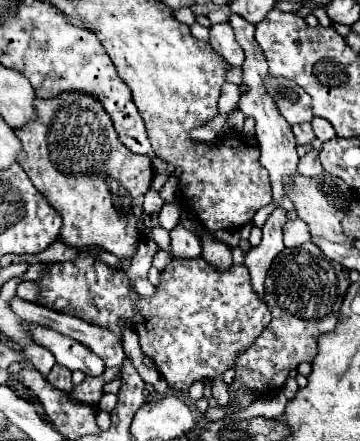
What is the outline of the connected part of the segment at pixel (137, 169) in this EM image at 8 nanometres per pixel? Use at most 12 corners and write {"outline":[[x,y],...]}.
{"outline":[[38,98],[20,166],[60,242],[130,260],[154,178],[102,104]]}

